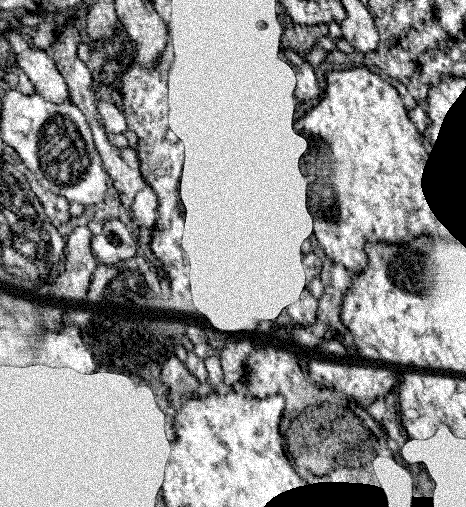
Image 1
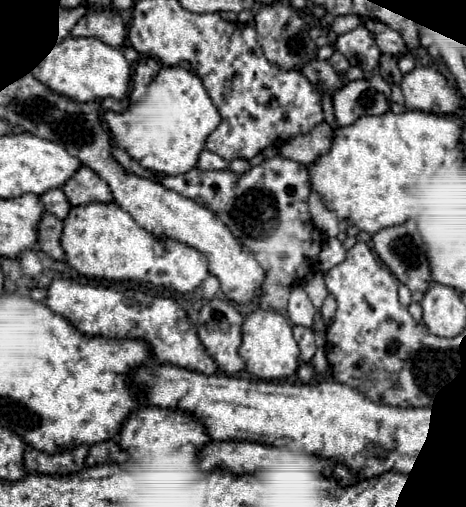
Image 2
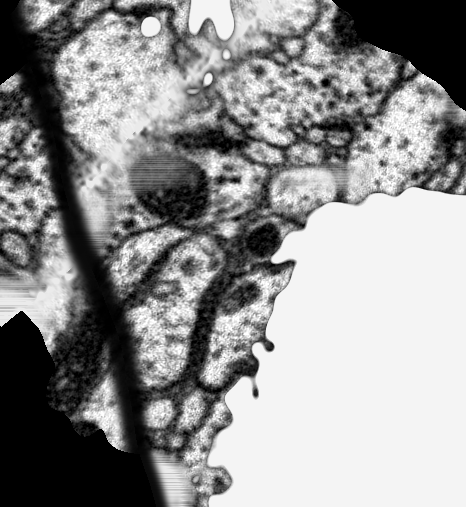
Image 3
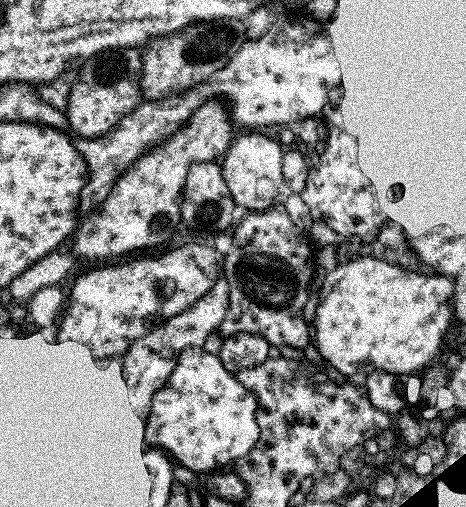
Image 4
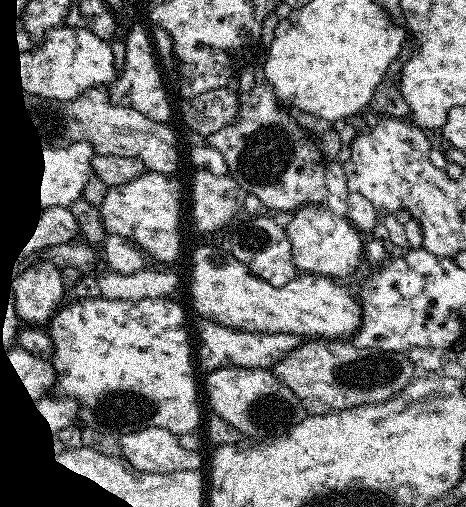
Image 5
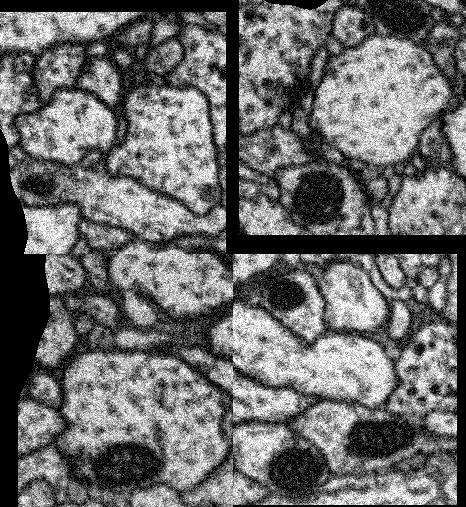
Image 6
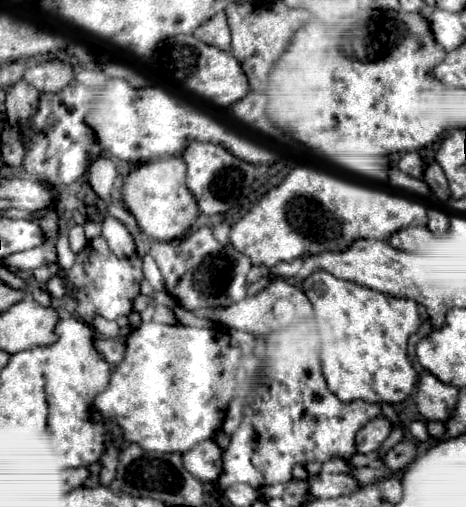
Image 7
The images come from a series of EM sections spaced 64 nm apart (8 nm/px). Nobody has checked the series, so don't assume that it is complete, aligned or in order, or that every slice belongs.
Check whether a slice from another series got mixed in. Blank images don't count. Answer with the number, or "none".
1

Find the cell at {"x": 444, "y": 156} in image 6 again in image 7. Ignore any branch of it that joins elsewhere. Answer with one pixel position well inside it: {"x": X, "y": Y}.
{"x": 111, "y": 350}

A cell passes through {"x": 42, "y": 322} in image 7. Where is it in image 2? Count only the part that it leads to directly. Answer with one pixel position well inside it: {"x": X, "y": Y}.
{"x": 445, "y": 314}

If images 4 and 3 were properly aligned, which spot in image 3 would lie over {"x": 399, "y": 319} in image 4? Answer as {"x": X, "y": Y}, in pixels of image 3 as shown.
{"x": 116, "y": 75}

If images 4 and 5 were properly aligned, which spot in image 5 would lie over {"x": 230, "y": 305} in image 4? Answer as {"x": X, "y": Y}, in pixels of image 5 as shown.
{"x": 222, "y": 152}

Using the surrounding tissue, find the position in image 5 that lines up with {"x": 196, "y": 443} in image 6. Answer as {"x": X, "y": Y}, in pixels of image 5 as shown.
{"x": 185, "y": 385}

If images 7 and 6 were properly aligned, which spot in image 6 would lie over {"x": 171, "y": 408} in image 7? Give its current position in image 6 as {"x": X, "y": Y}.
{"x": 375, "y": 81}

